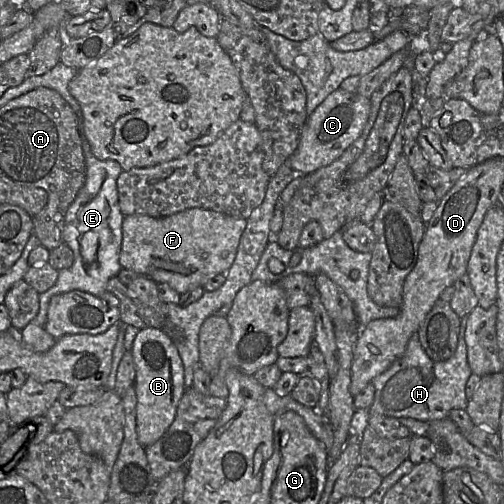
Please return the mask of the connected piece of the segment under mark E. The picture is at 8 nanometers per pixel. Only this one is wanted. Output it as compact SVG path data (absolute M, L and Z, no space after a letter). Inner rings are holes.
M80 132L80 138L86 160L86 180L66 212L63 228L63 239L73 251L74 262L70 268L59 270L56 283L41 295L38 317L31 321L41 327L47 321L49 302L54 295L81 290L100 296L107 291L108 281L117 277L122 269L119 257L124 215L119 207L117 179L123 169L116 160L98 159L91 150L85 132Z

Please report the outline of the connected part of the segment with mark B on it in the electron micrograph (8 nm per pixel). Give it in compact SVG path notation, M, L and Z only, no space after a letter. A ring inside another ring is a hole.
M153 327L140 329L133 342L132 355L136 370L136 430L139 443L146 448L155 443L175 419L177 406L186 389L183 363L169 335Z

